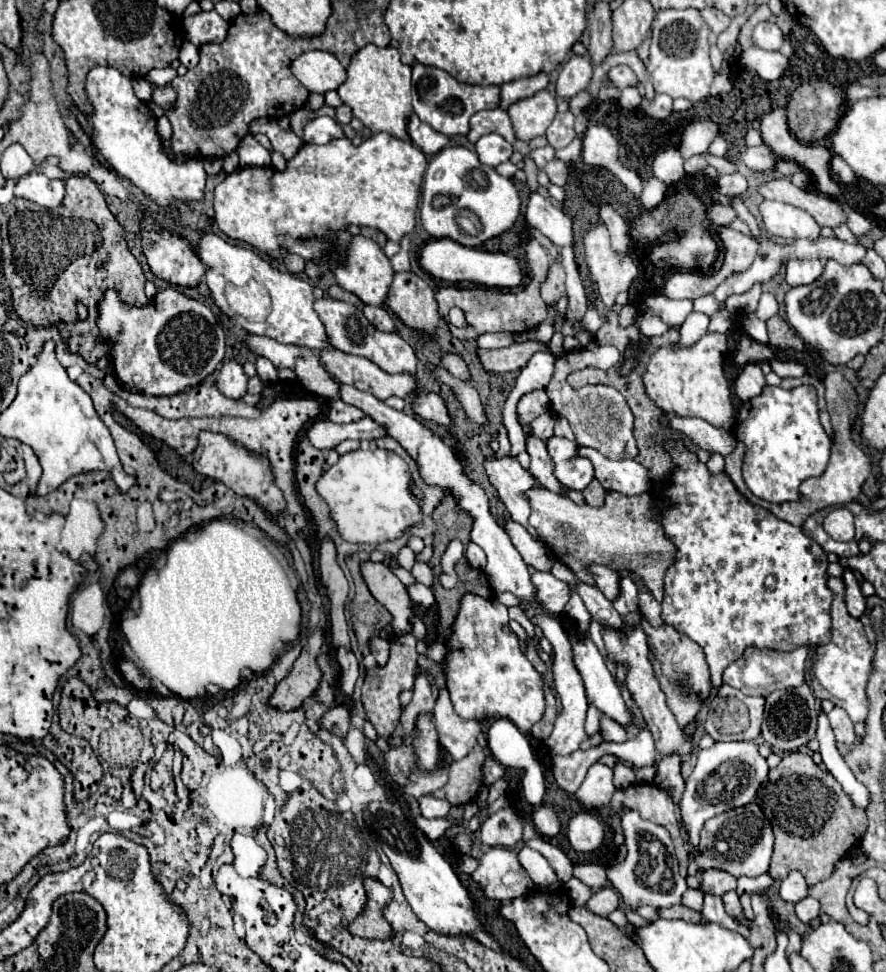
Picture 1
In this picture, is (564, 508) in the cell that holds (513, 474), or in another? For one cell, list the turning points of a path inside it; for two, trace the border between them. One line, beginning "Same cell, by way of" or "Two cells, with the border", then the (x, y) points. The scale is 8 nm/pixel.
Two cells, with the border (539, 486), (527, 492), (527, 498), (531, 507), (529, 524), (534, 527), (538, 535), (546, 543), (549, 543), (550, 548)

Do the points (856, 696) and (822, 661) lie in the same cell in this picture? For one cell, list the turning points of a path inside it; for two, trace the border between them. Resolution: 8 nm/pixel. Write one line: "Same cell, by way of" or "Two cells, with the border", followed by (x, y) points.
Same cell, by way of (829, 682)

